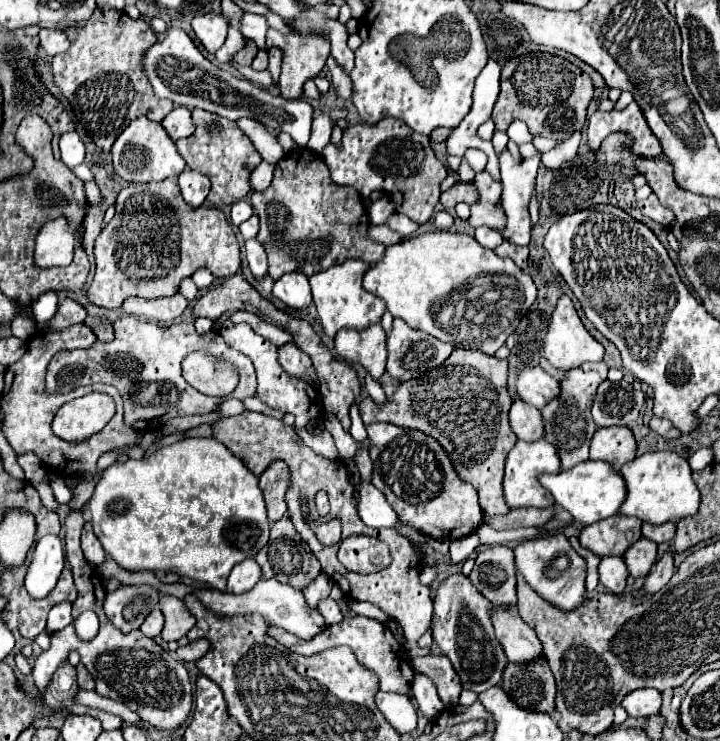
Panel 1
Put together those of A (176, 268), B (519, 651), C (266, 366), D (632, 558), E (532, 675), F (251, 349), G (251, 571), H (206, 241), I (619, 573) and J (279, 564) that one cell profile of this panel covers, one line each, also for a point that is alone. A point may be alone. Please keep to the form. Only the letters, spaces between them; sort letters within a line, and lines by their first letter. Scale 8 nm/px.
A H
B
C F
D
E
G
I
J

